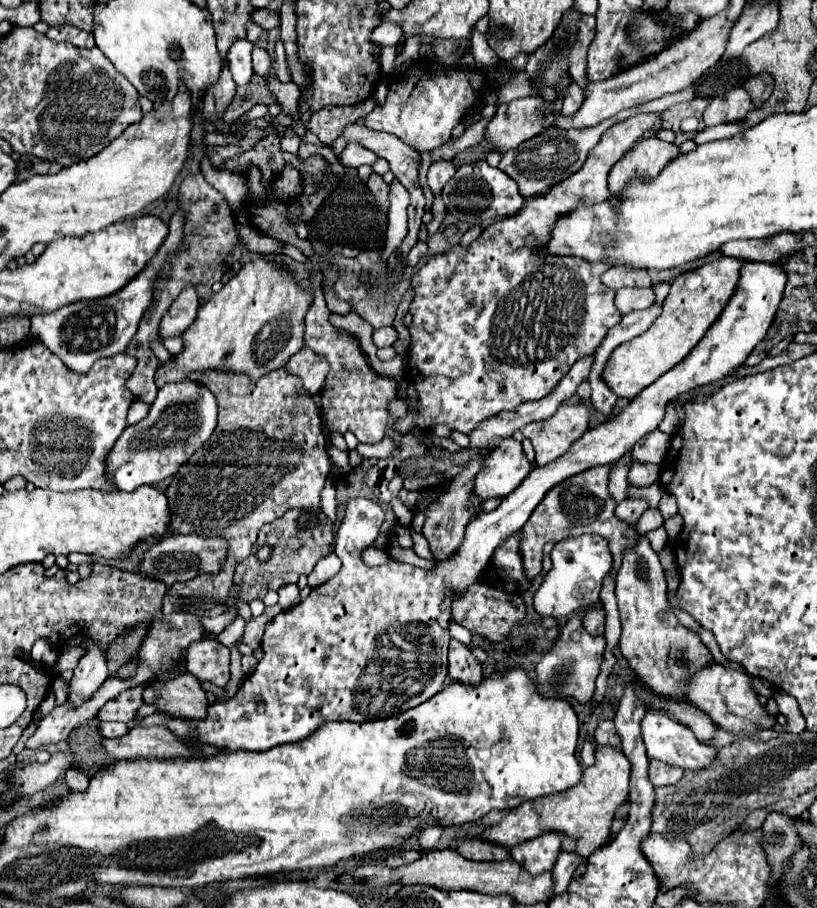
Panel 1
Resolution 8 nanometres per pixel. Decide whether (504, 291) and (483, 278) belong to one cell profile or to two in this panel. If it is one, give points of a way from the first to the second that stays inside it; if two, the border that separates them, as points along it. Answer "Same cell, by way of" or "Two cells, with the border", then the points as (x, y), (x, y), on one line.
Same cell, by way of (499, 277)

